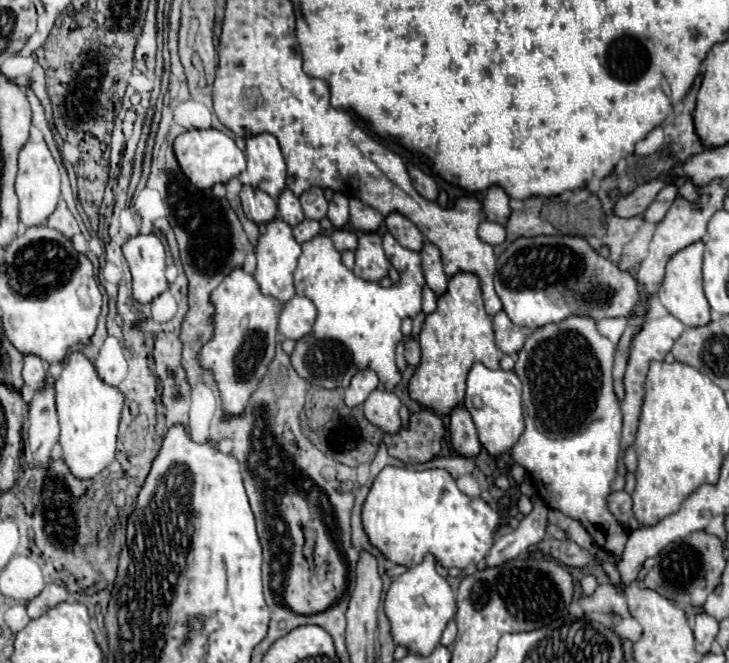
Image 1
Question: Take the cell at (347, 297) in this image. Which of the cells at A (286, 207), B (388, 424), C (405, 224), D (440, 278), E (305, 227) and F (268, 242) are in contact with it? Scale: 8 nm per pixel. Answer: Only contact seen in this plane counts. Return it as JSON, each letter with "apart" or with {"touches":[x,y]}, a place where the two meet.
{"A":"apart","B":{"touches":[385,390]},"C":{"touches":[399,242]},"D":{"touches":[421,267]},"E":{"touches":[311,237]},"F":{"touches":[295,269]}}

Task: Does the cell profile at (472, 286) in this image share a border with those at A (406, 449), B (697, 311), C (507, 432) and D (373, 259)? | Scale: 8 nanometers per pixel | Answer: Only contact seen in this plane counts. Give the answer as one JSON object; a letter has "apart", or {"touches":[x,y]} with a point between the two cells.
{"A":{"touches":[434,411]},"B":"apart","C":{"touches":[469,371]},"D":"apart"}

